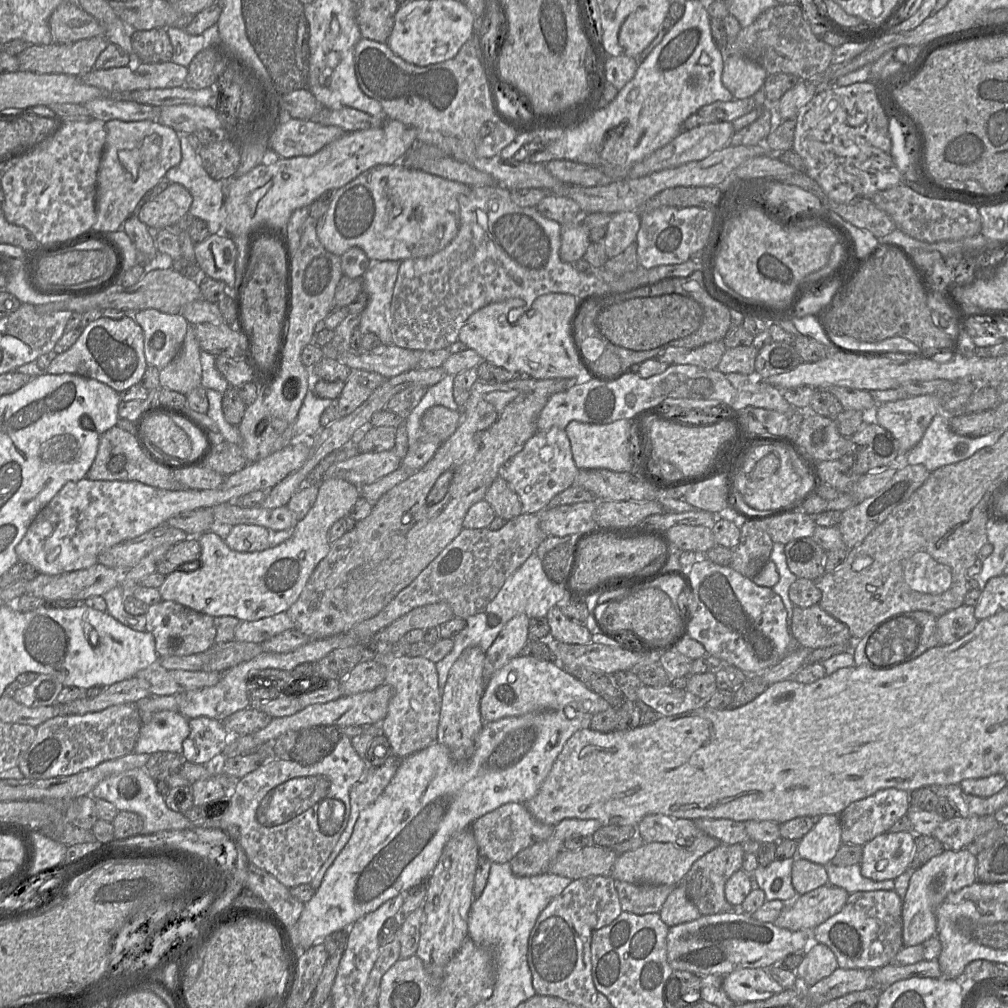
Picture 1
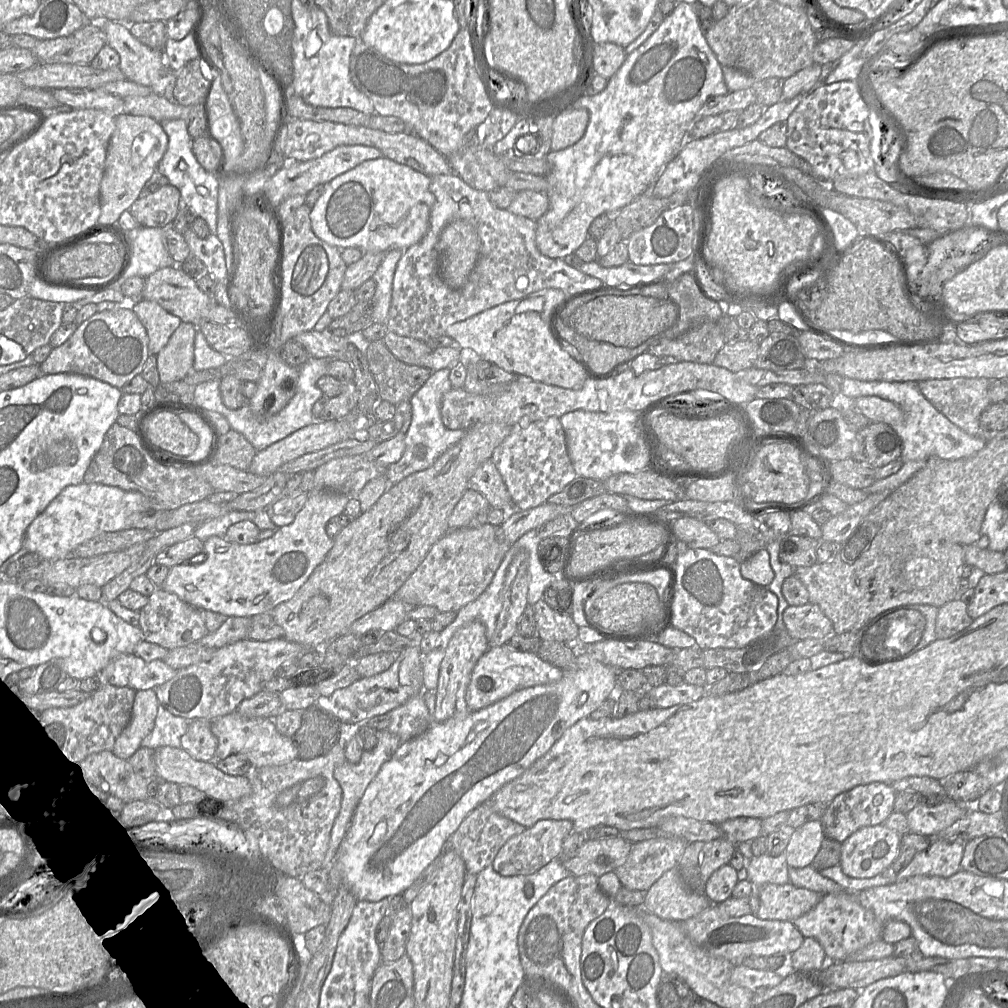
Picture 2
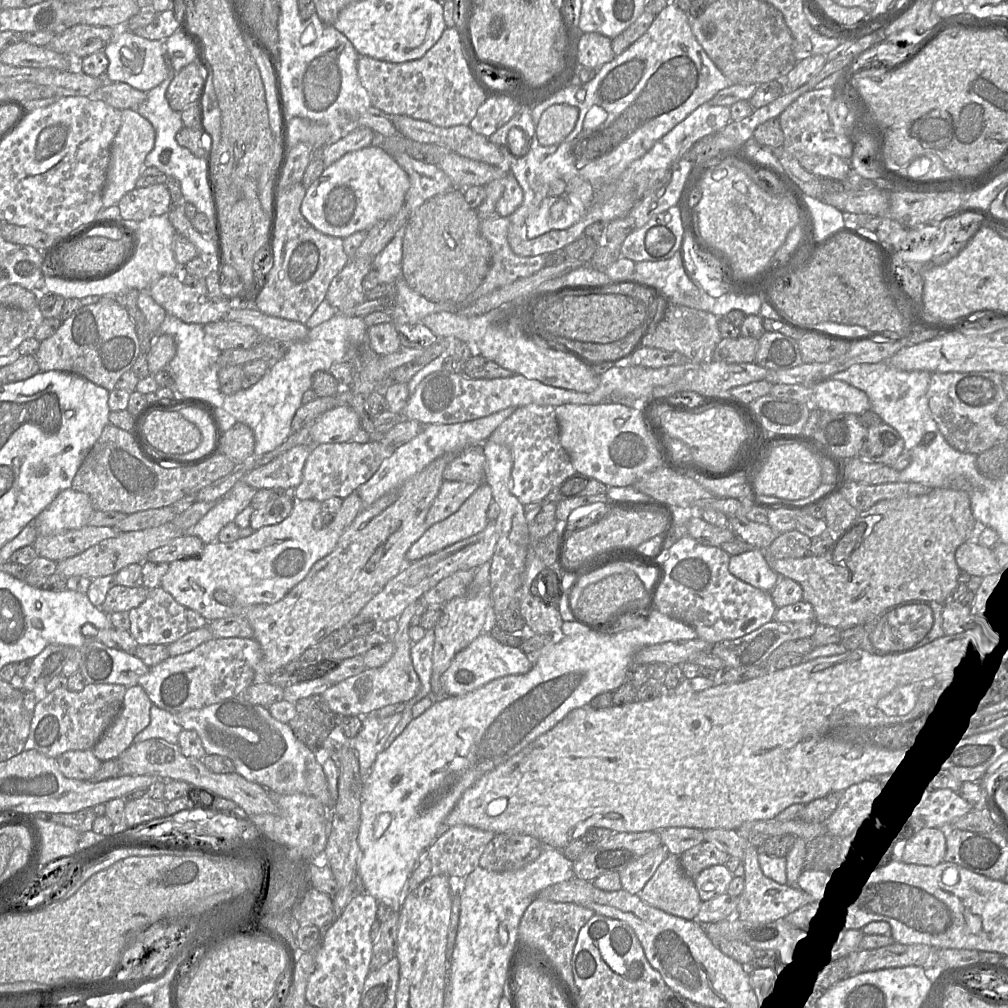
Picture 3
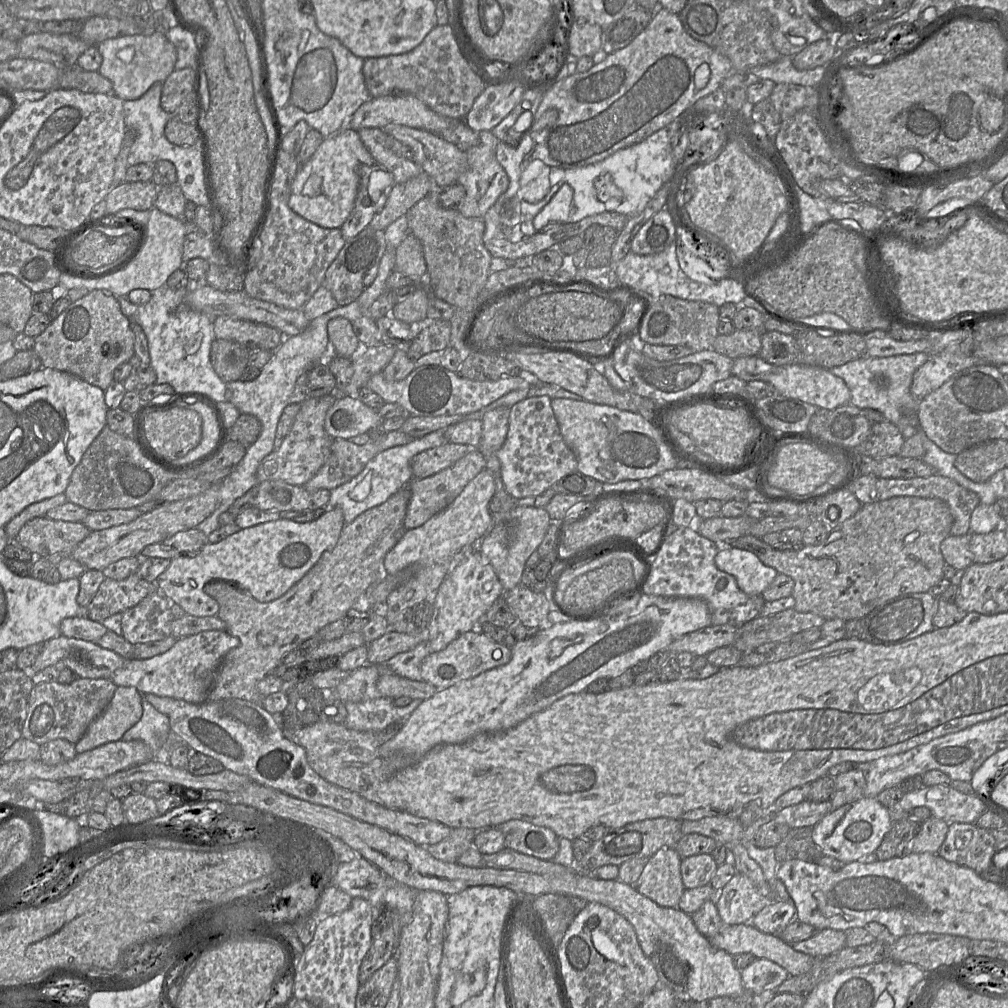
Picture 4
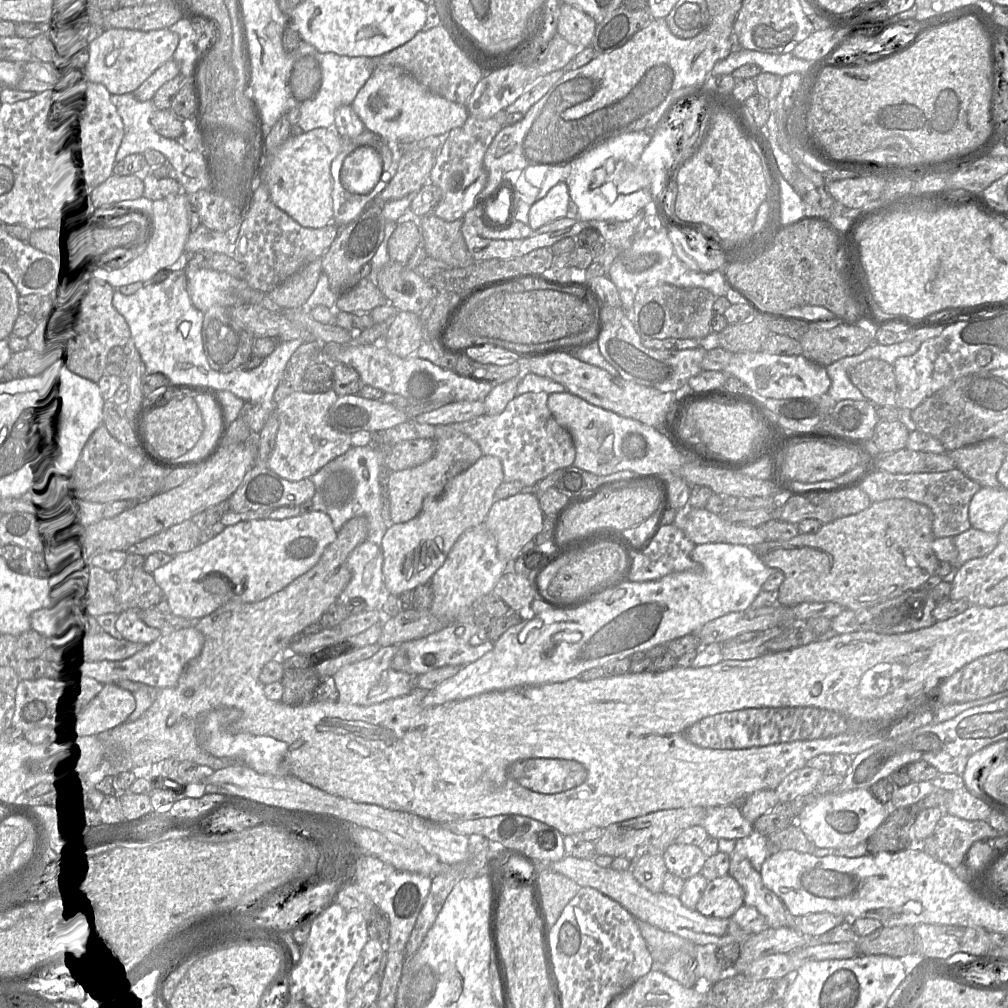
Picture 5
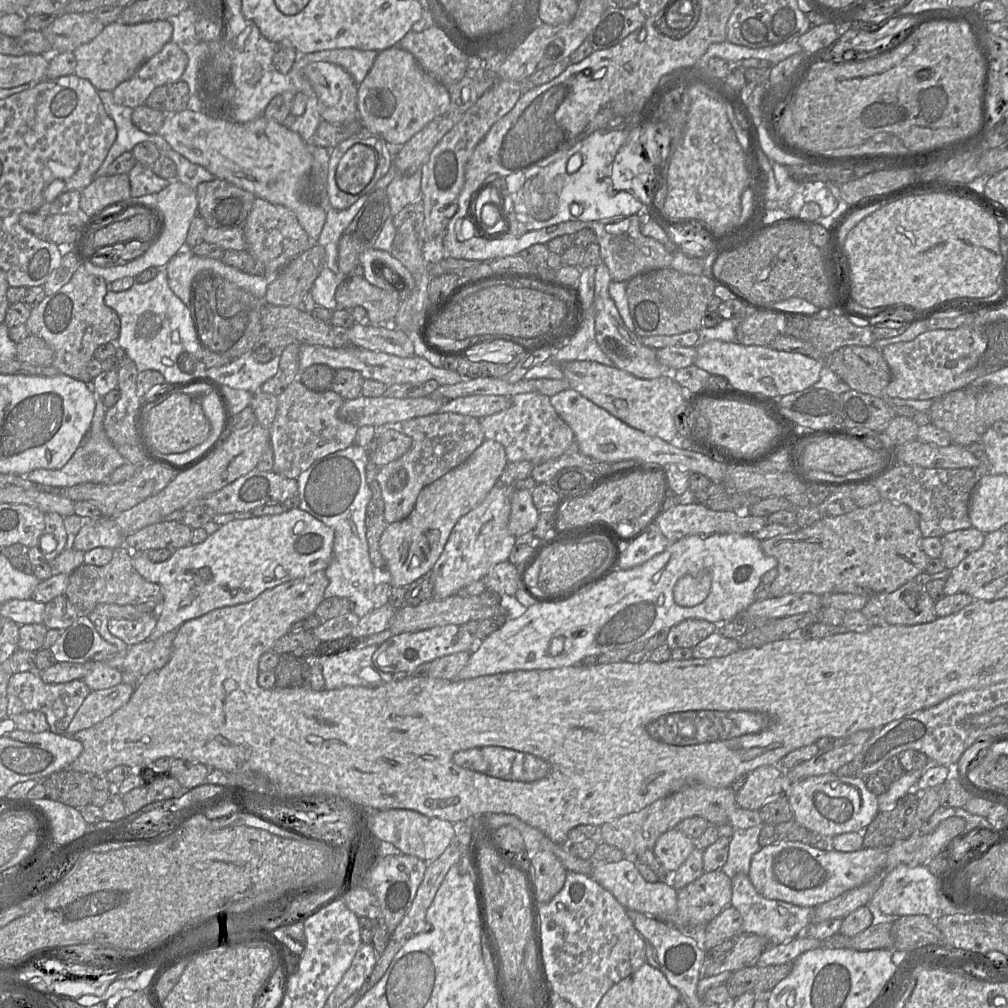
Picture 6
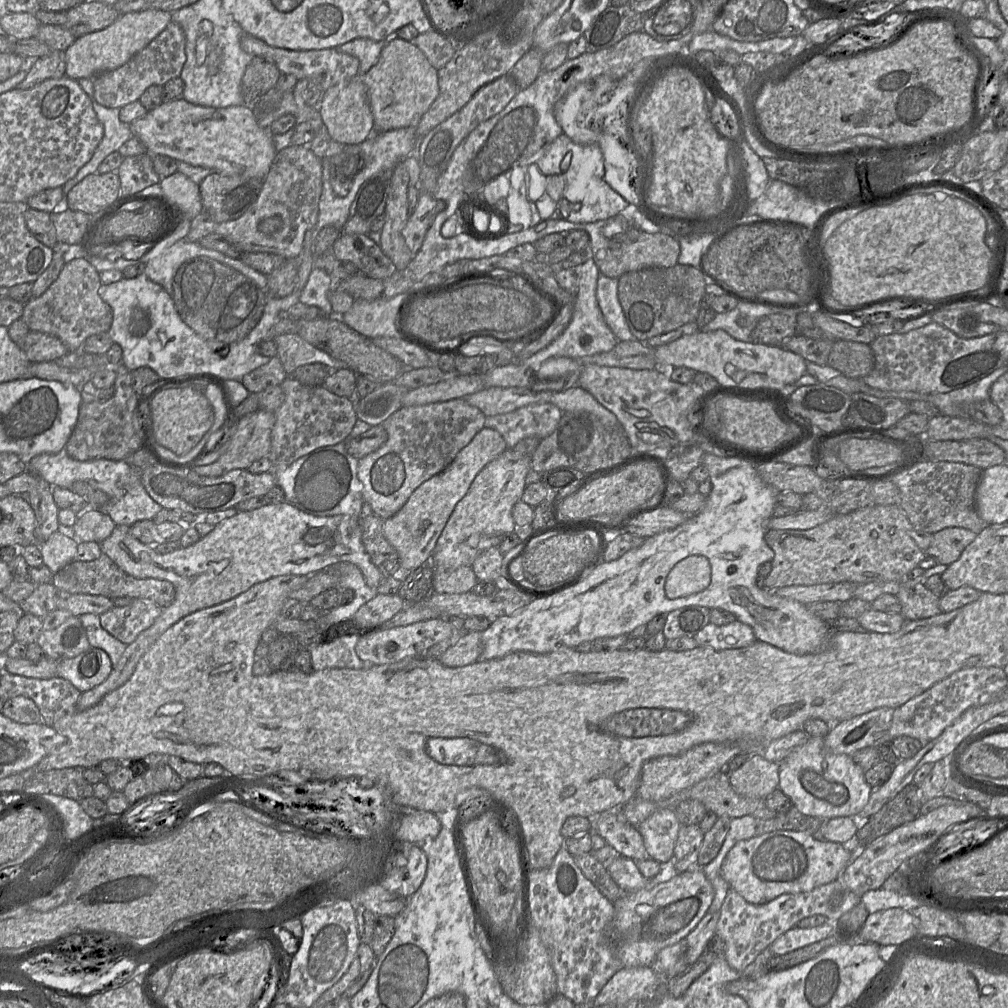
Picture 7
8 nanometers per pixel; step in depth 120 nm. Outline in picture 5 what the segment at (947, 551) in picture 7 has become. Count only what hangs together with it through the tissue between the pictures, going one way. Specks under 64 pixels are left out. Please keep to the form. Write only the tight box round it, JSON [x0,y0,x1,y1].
[951,528,998,569]

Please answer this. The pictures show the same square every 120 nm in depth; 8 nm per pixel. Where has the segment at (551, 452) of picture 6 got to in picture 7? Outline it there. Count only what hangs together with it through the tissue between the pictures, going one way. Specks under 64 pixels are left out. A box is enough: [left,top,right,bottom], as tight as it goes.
[484,403,562,449]

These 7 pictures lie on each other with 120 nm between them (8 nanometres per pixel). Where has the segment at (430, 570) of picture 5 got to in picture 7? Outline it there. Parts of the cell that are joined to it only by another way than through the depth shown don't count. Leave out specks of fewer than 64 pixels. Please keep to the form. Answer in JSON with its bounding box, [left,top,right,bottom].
[383,427,506,573]

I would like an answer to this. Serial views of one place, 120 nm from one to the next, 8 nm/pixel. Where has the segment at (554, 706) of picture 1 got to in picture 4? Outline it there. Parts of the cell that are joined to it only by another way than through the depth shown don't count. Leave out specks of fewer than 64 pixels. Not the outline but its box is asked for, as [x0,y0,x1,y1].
[421,624,511,690]

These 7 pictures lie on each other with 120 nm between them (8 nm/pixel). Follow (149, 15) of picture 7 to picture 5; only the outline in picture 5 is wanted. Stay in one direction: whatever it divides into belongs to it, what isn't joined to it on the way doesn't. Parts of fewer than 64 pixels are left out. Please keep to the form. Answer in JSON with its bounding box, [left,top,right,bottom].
[84,28,179,97]

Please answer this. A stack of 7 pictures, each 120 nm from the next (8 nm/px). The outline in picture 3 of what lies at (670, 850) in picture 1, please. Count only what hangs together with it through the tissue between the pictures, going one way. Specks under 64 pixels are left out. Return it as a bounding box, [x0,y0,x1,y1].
[618,845,668,894]

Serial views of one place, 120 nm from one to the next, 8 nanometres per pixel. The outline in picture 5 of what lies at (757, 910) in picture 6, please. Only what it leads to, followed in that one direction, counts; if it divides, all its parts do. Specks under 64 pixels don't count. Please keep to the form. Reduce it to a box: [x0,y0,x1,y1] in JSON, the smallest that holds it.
[729,855,787,928]

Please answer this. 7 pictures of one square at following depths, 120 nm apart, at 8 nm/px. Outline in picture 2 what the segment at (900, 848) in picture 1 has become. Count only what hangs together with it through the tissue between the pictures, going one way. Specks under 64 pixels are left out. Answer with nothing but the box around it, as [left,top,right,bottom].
[839,824,901,878]

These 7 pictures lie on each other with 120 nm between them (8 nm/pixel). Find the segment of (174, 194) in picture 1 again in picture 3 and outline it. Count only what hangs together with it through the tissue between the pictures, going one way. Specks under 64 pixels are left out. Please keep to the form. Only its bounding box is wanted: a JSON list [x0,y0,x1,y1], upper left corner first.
[118,184,171,222]

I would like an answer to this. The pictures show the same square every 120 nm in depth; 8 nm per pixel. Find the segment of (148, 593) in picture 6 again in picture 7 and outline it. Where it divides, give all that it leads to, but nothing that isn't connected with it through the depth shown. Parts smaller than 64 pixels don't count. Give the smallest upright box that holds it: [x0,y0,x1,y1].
[51,553,175,608]

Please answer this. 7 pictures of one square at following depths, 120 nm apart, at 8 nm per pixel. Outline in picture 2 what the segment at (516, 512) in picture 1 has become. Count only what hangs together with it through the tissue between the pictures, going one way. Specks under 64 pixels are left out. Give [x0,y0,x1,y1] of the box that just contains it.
[468,459,514,519]

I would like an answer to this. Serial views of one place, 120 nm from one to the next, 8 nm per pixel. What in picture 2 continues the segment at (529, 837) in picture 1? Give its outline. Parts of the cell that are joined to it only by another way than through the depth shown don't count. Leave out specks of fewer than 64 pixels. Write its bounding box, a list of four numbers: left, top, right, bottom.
[445,803,526,875]

